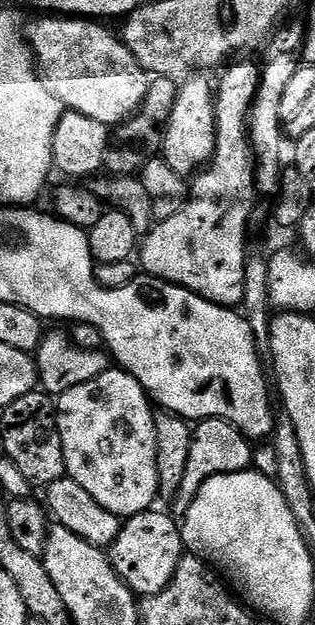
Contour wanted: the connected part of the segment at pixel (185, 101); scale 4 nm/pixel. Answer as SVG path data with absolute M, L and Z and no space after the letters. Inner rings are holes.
M187 78L178 85L179 93L175 99L173 114L169 114L167 131L163 133L162 159L166 160L169 166L173 166L173 170L177 170L177 174L181 174L185 178L194 177L200 170L206 169L207 165L211 163L211 159L215 156L215 143L217 142L215 98L212 85L210 88L203 80L206 79Z

